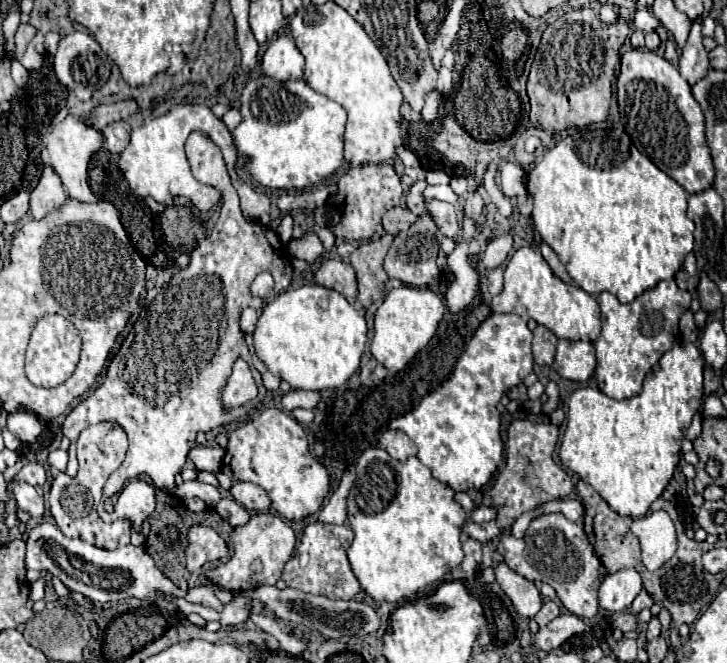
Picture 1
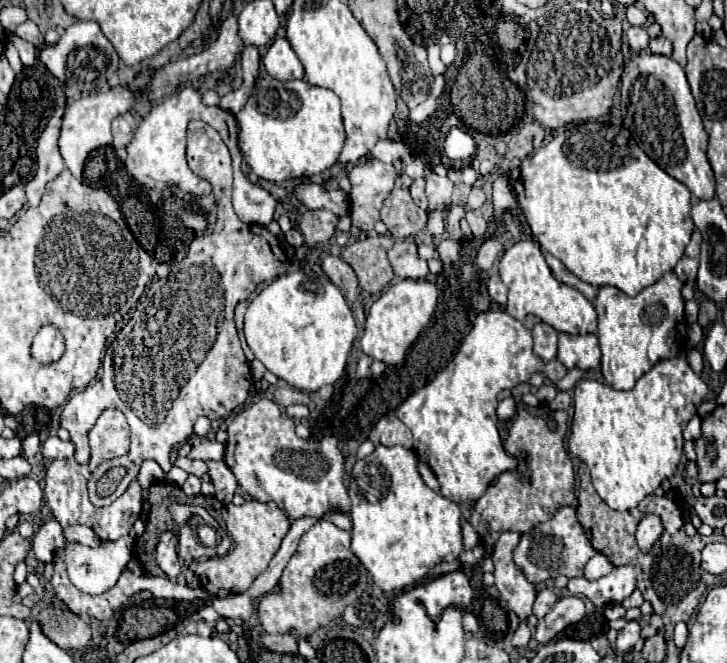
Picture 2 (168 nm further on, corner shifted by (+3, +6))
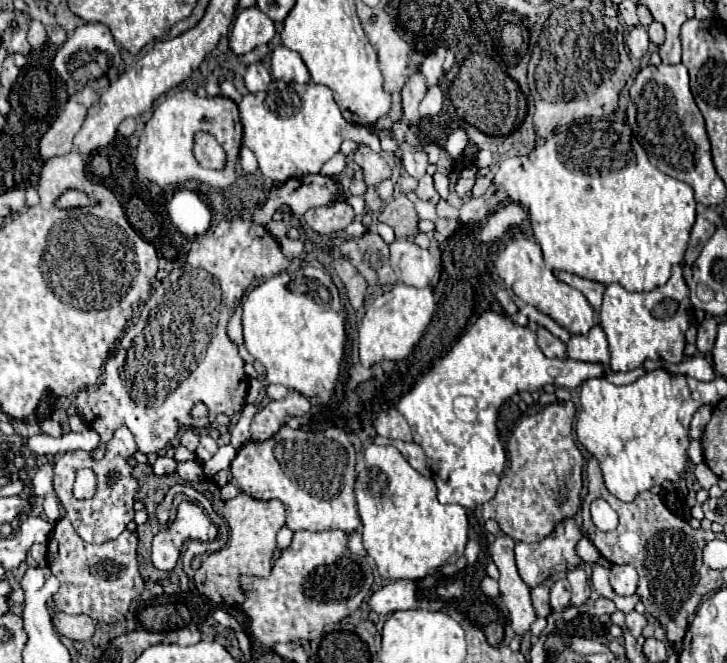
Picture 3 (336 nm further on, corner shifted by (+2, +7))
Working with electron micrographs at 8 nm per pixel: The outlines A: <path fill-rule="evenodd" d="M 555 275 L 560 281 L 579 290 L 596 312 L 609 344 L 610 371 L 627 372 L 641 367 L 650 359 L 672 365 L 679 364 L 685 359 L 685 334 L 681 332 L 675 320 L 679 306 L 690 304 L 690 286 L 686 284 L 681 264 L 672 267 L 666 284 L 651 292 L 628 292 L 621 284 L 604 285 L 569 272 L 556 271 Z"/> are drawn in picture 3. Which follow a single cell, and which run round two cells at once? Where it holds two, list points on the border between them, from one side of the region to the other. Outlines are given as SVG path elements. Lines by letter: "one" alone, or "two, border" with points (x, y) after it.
A: two, border (606, 285), (599, 311), (596, 313)

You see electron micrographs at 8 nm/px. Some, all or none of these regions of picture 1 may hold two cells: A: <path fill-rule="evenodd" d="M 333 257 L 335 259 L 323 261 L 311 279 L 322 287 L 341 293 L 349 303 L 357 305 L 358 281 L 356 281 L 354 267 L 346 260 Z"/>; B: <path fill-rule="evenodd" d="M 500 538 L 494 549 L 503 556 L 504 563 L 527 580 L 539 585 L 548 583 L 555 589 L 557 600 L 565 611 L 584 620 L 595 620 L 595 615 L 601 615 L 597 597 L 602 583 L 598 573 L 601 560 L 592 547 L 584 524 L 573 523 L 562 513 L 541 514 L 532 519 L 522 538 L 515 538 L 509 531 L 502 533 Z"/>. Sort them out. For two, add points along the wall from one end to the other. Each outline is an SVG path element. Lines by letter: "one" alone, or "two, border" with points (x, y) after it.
A: one
B: one

